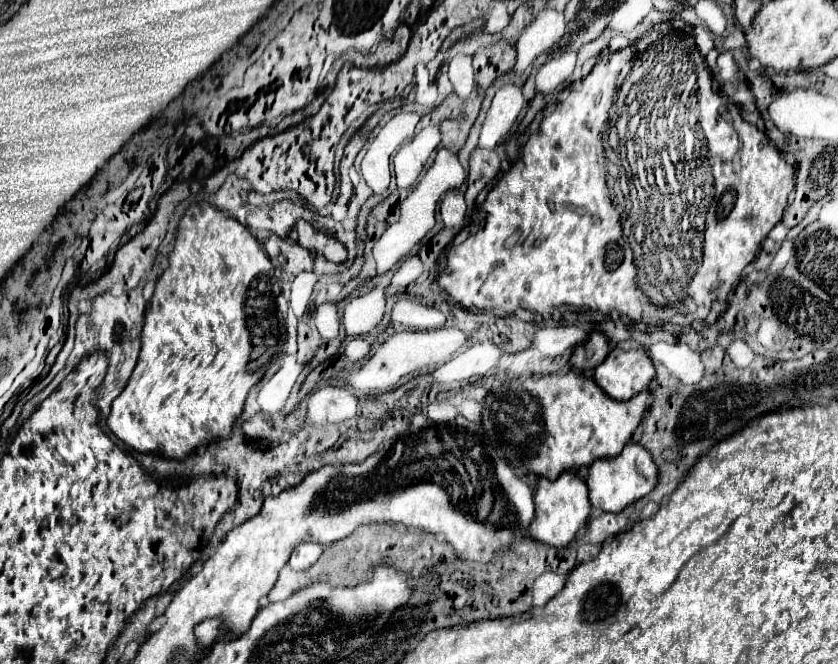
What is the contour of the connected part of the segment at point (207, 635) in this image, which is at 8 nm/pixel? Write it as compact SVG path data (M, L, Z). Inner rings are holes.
M216 620L202 622L202 624L196 628L196 636L198 636L202 648L208 648L208 646L214 642L214 638L216 638L216 634L218 634L218 628L220 628L220 622L216 622Z

